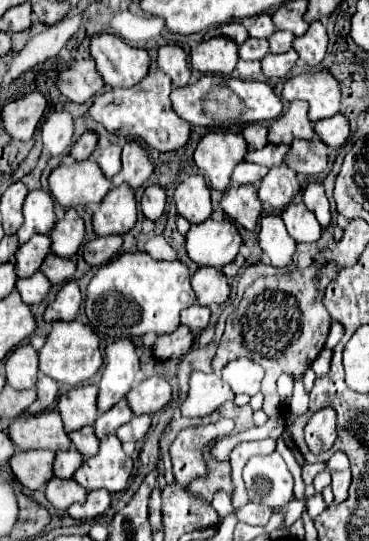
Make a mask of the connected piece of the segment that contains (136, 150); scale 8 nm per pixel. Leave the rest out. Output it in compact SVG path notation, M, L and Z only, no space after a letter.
M127 142L123 146L123 168L119 174L111 178L113 186L129 184L131 188L139 188L147 182L147 178L153 174L153 164L147 158L147 150L139 142Z

